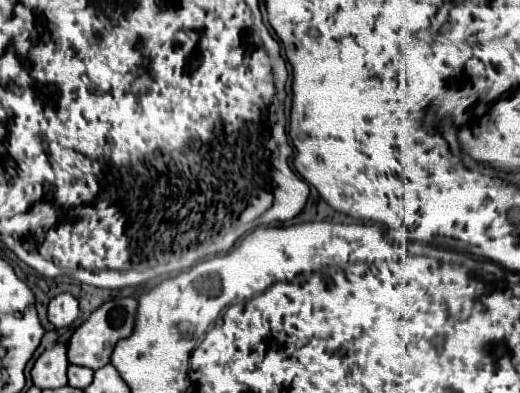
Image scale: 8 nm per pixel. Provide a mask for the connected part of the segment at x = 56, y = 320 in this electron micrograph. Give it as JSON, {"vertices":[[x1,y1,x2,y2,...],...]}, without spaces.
{"vertices":[[59,294,47,304,47,318,55,328,67,328,79,316,79,304,71,294]]}

